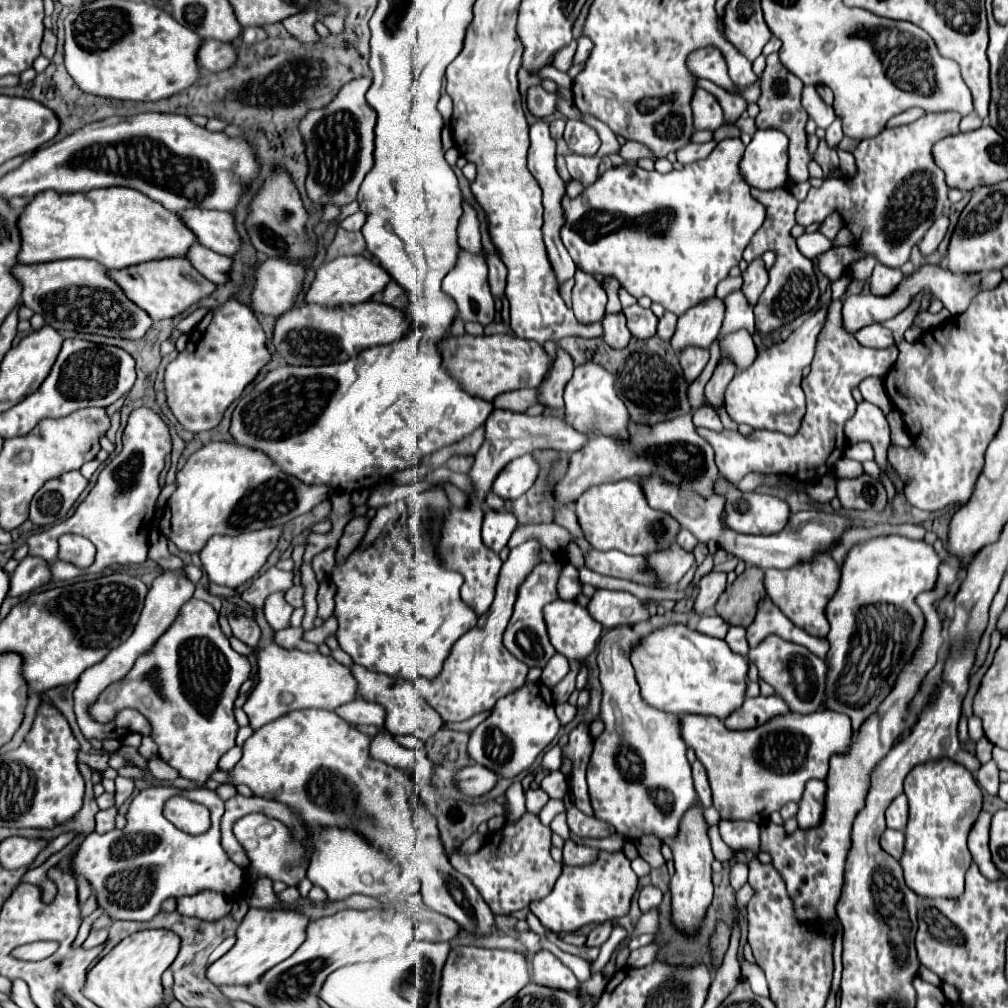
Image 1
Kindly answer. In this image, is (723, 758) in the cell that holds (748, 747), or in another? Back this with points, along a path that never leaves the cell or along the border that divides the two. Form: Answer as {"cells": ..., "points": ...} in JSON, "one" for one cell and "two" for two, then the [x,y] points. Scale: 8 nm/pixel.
{"cells":"one","points":[[735,745]]}

